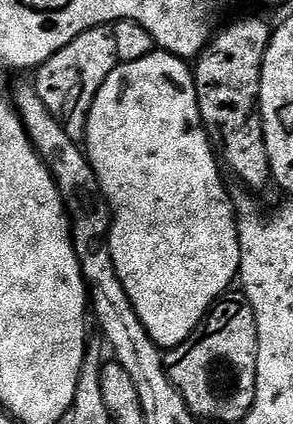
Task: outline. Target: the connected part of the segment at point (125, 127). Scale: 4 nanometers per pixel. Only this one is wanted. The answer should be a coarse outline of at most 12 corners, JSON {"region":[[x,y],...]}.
{"region":[[190,63],[103,80],[83,149],[143,328],[236,283],[234,199]]}

